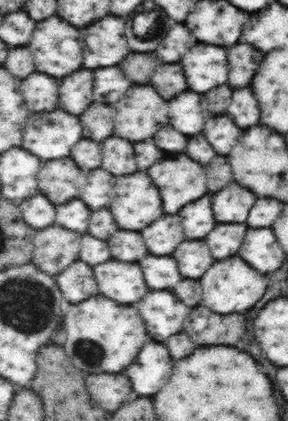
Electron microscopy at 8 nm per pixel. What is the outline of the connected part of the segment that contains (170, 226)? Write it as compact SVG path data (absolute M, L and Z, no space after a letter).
M173 214L161 216L153 224L149 224L149 228L143 228L141 234L145 238L149 252L155 256L169 256L173 254L177 244L187 240L183 234L179 216L173 216Z

